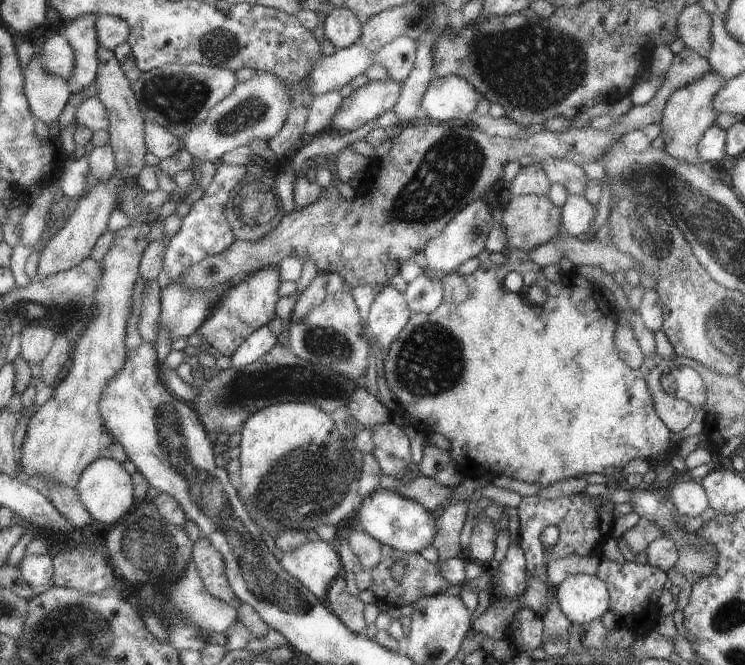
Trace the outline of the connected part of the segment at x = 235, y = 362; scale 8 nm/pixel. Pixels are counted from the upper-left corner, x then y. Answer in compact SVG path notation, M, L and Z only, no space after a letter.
M270 323L261 326L232 354L231 366L242 368L242 365L246 366L253 363L256 359L268 353L277 342L278 339L272 331Z

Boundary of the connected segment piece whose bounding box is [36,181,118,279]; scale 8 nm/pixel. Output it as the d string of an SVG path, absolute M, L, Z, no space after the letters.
M114 182L101 185L94 185L75 204L75 209L67 218L64 226L45 244L41 250L38 261L38 279L51 277L62 271L70 270L73 266L79 265L85 258L90 258L95 244L105 232L108 224L110 212L117 208L118 198L116 198L116 186Z

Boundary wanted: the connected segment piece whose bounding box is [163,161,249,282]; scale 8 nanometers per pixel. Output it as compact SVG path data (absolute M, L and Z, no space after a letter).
M218 164L209 186L189 198L190 211L182 217L180 229L174 234L165 248L163 269L172 282L176 282L190 265L195 265L207 256L223 253L235 244L236 234L227 219L227 207L232 200L231 190L245 181L248 174L246 165Z

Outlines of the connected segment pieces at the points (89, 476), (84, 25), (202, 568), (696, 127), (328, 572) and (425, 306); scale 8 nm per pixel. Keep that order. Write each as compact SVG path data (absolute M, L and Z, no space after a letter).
M101 458L92 462L80 477L75 489L84 508L99 527L114 524L119 518L130 513L132 508L138 504L133 493L131 475L115 459Z
M83 14L66 22L60 32L75 54L75 69L69 81L76 86L77 92L98 78L100 46L96 24L97 15Z
M202 536L193 546L190 561L201 574L206 589L217 599L238 609L242 602L228 582L227 565L223 555L212 546L207 538Z
M711 68L708 74L700 77L700 80L690 83L681 89L676 89L666 102L661 121L661 136L664 139L664 148L672 158L688 163L696 168L710 168L715 172L719 169L716 166L709 165L706 160L702 160L699 150L699 142L702 135L707 132L718 117L718 114L711 108L713 96L722 88L726 82L718 73Z
M322 539L320 541L308 541L291 553L284 553L280 562L283 563L284 570L288 574L301 582L320 601L329 592L328 588L330 588L331 582L339 576L340 572L343 572L339 554L334 552L332 544L327 544Z
M419 275L408 283L403 295L412 313L431 313L444 300L443 284L440 279Z

